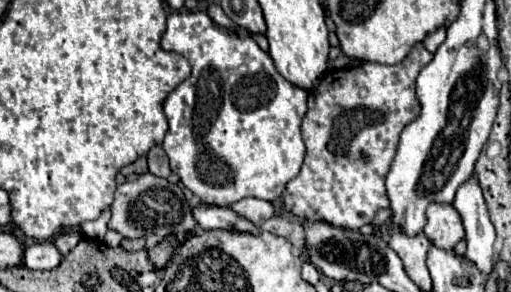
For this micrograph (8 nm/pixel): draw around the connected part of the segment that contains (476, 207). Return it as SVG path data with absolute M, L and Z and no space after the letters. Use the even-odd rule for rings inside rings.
M472 174L466 182L460 184L456 198L454 198L454 208L458 208L464 230L466 230L466 258L478 264L478 270L488 274L492 272L492 256L494 256L494 226L488 216L486 200L482 196L482 188L478 178Z

